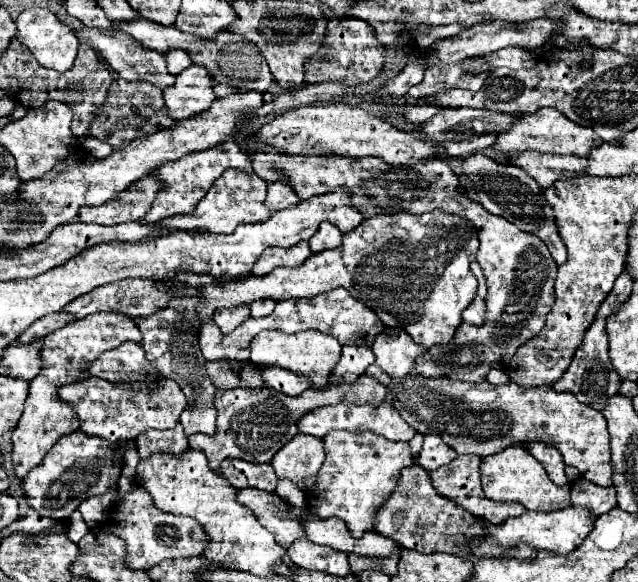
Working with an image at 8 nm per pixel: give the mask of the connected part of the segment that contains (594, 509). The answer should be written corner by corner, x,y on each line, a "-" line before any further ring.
577,478
575,482
571,482
571,504
587,508
589,514
593,514
593,518
601,516
603,512
613,510
617,506
615,488
601,488
589,480

